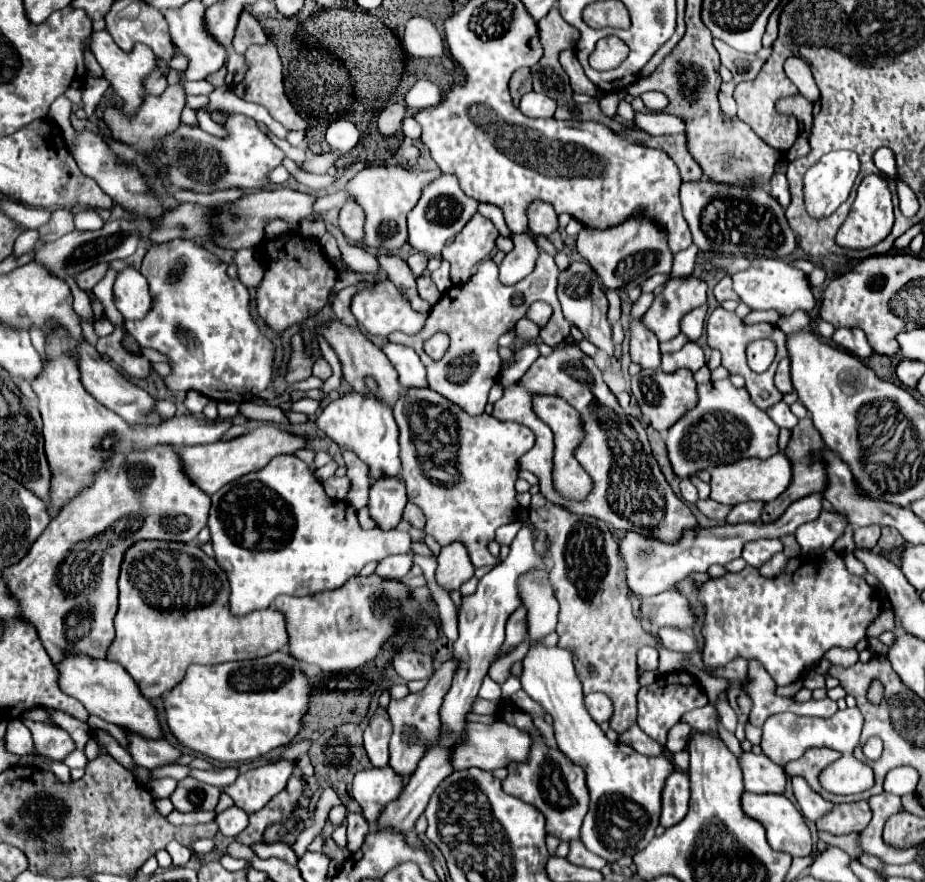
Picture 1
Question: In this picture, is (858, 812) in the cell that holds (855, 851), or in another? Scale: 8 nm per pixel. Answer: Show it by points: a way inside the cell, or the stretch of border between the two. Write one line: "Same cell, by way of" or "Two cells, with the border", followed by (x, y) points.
Two cells, with the border (818, 832), (830, 833), (830, 835), (833, 836), (847, 835), (853, 832), (861, 832)

